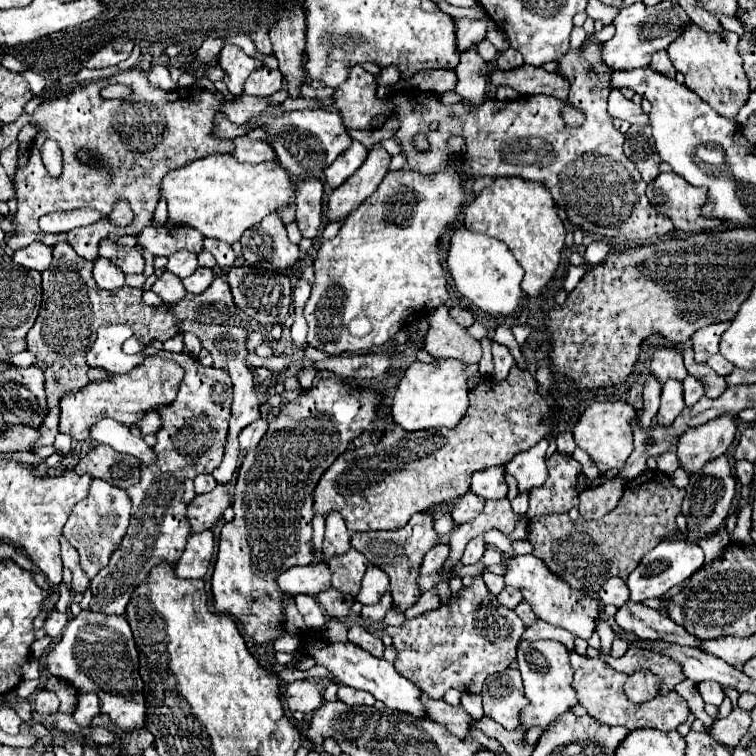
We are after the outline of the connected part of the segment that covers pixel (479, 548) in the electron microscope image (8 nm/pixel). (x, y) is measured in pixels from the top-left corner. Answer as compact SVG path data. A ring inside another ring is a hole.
M483 535L473 537L473 539L469 541L465 553L463 553L461 563L463 563L463 565L473 565L473 563L477 563L477 561L483 557L483 553L485 553L485 541L483 541Z

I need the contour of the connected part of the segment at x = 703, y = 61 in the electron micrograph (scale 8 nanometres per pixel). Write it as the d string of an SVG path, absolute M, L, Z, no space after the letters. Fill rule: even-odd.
M691 25L683 35L679 35L679 39L675 39L675 43L671 43L671 47L667 47L675 69L685 75L685 85L695 91L703 101L707 101L719 115L727 117L733 123L737 121L737 113L747 103L747 97L751 93L749 79L737 53L737 43L739 37L731 31L715 35L703 31L697 25Z

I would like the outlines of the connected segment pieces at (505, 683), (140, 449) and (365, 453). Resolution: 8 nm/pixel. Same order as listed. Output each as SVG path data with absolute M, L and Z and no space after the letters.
M509 667L501 673L487 677L481 695L487 717L495 719L509 731L519 727L519 711L527 705L519 669Z
M101 419L91 427L89 435L93 441L109 445L119 453L129 453L143 463L151 463L151 459L155 457L151 447L141 437L135 437L127 425L115 419Z
M513 366L513 369L509 371L509 375L507 375L503 381L495 381L493 377L487 375L487 377L481 379L481 383L479 383L475 389L469 391L469 409L467 409L467 413L463 415L463 419L461 419L453 429L443 429L443 431L439 431L439 433L431 433L431 431L405 431L401 425L397 425L397 423L391 421L391 423L387 425L385 433L379 437L379 443L375 443L375 445L361 445L361 447L357 447L357 449L347 449L347 451L341 453L341 455L335 459L335 463L325 471L325 475L319 479L319 483L317 483L317 487L315 487L315 513L327 515L331 509L337 509L337 511L343 515L343 519L345 519L349 531L399 529L399 527L407 525L407 521L411 519L411 515L421 513L421 511L429 511L429 509L437 507L439 503L447 503L447 501L457 499L459 495L463 495L463 493L469 489L471 475L473 475L475 471L481 471L481 469L487 469L487 467L493 467L493 465L507 465L517 453L531 449L535 443L539 443L541 439L545 439L545 437L549 437L549 435L553 433L553 417L555 417L555 415L551 413L551 417L545 419L545 413L549 413L551 405L549 405L549 401L547 401L545 395L541 395L539 391L535 391L535 387L537 387L537 383L535 383L535 379L533 379L528 371L523 372L523 370L517 366Z

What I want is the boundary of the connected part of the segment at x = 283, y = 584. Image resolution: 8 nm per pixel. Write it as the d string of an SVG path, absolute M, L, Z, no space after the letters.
M325 563L291 567L277 577L277 585L285 595L317 595L317 591L323 591L323 587L331 585L331 573Z

